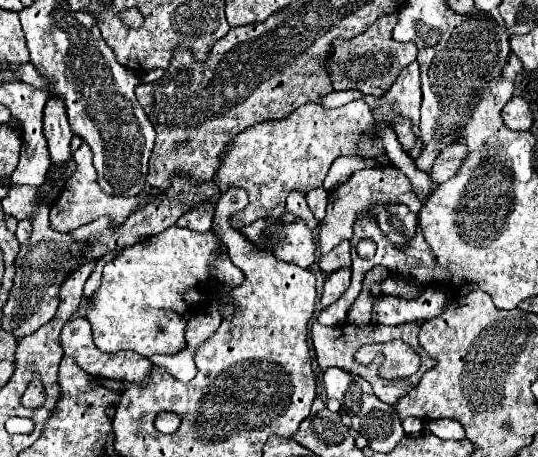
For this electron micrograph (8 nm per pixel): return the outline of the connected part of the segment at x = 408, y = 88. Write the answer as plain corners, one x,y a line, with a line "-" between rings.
412,62
408,68
402,70
400,78
390,86
388,94
384,98
372,98
364,96
368,106
380,108
388,124
392,124
392,114
398,112
406,118
412,118
414,122
414,134
416,134
416,146
412,148
412,158
418,158
422,150
422,140
420,140
420,130
418,130
418,108
422,102
422,92
420,92
420,66
418,62

